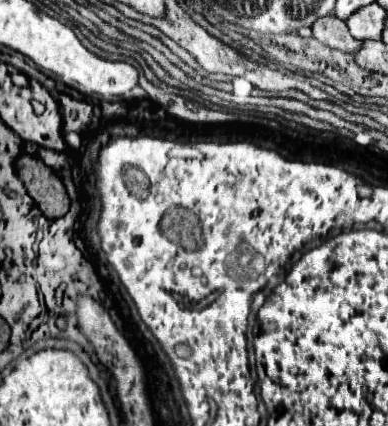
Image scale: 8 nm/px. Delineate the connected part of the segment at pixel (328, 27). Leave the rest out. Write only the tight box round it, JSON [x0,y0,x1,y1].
[311,17,363,53]

